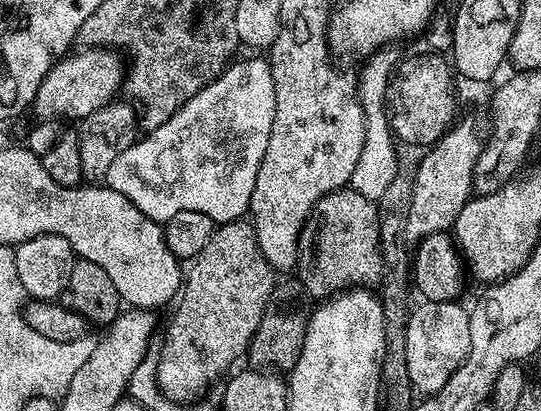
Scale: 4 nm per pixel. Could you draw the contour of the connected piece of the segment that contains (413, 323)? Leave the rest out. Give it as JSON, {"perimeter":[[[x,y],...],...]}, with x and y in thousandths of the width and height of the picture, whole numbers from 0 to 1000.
{"perimeter":[[[784,730],[758,754],[749,815],[749,871],[760,920],[811,917],[824,922],[837,912],[848,881],[858,878],[874,830],[872,764],[863,764],[848,745],[847,730],[839,732],[791,732]]]}

